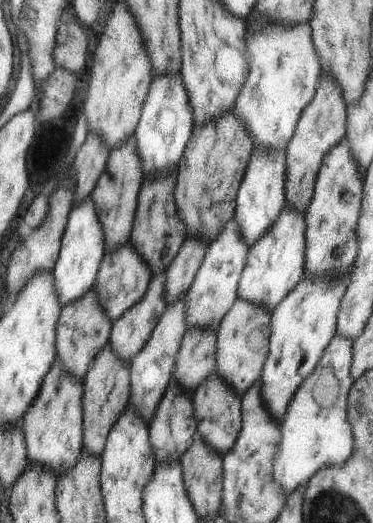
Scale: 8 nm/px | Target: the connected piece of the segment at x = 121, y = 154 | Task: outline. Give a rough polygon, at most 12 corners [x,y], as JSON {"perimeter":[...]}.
{"perimeter":[[131,136],[91,192],[106,251],[128,243],[144,181]]}

